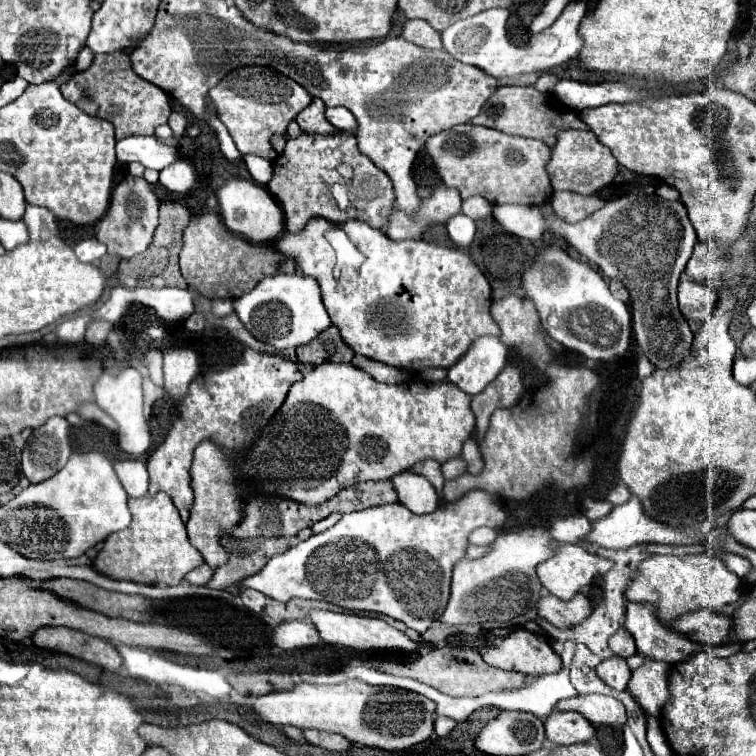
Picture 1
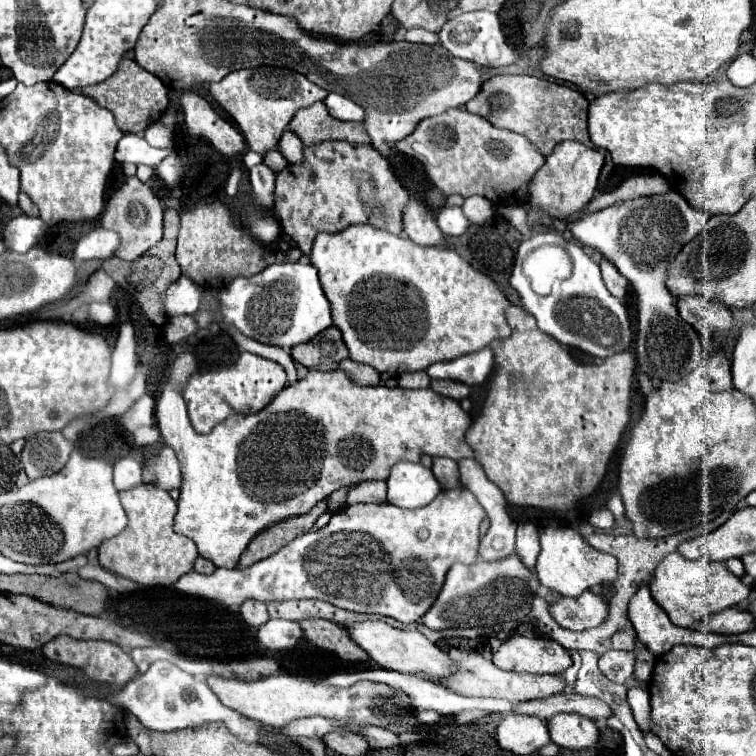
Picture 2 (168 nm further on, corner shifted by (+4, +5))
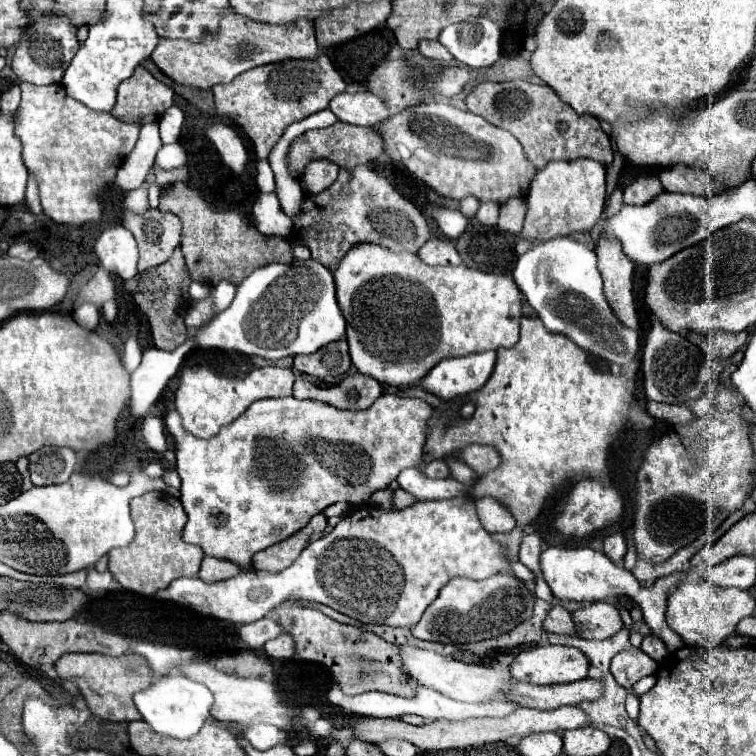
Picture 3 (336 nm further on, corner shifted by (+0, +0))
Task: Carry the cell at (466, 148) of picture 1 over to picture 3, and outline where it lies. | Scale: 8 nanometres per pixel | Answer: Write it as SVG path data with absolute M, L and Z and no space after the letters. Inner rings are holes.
M422 102L412 110L404 110L380 124L372 126L384 142L384 152L392 162L404 164L412 176L426 182L432 190L442 196L462 200L466 196L476 196L480 202L498 202L504 204L508 198L526 198L530 182L536 174L536 168L526 160L520 142L506 130L492 126L482 116L468 110L460 110L446 102Z

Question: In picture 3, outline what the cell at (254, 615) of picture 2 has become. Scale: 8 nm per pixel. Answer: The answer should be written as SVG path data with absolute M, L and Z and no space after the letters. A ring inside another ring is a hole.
M262 618L256 620L252 624L246 624L240 628L240 638L252 648L252 650L260 650L268 640L276 638L282 632L282 628L278 624L274 624L272 618Z

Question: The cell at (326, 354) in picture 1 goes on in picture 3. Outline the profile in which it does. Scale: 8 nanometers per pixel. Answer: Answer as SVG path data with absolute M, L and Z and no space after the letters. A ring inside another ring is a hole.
M346 340L332 342L308 356L294 356L294 370L298 370L300 374L316 376L316 378L342 376L348 372L350 366L352 366L352 360L348 354Z

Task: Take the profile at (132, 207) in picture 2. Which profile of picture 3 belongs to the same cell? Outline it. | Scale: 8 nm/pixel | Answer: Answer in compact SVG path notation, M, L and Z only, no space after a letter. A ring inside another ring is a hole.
M148 210L144 216L124 212L122 226L128 228L140 248L138 270L150 270L164 264L172 252L180 246L182 222L176 214L162 214L160 210Z

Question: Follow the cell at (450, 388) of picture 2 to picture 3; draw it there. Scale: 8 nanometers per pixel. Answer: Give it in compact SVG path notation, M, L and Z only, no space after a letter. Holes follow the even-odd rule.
M522 318L520 340L516 342L516 346L512 346L510 350L498 350L496 368L488 384L468 396L478 404L472 418L460 418L458 410L434 412L434 416L430 418L428 438L424 446L424 452L430 456L448 456L468 444L486 444L494 446L500 452L500 468L478 478L472 496L494 496L510 510L514 510L517 522L514 530L504 537L501 537L501 534L493 534L494 539L507 546L510 560L519 561L522 528L540 514L544 504L554 496L558 488L568 488L578 480L590 476L608 476L608 448L614 444L612 432L618 426L639 424L650 428L654 425L655 419L638 408L633 395L627 389L627 382L635 378L638 366L638 361L633 360L623 367L619 376L594 370L588 362L588 352L576 346L568 336L550 334L540 318Z

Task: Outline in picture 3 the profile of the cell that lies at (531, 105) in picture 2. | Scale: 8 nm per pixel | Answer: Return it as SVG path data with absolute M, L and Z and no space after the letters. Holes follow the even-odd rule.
M524 80L514 82L480 82L466 96L468 110L480 114L490 124L512 132L524 148L526 158L542 170L552 160L590 158L602 164L612 162L610 136L602 130L600 122L588 114L576 114L562 102L550 86L532 84Z

